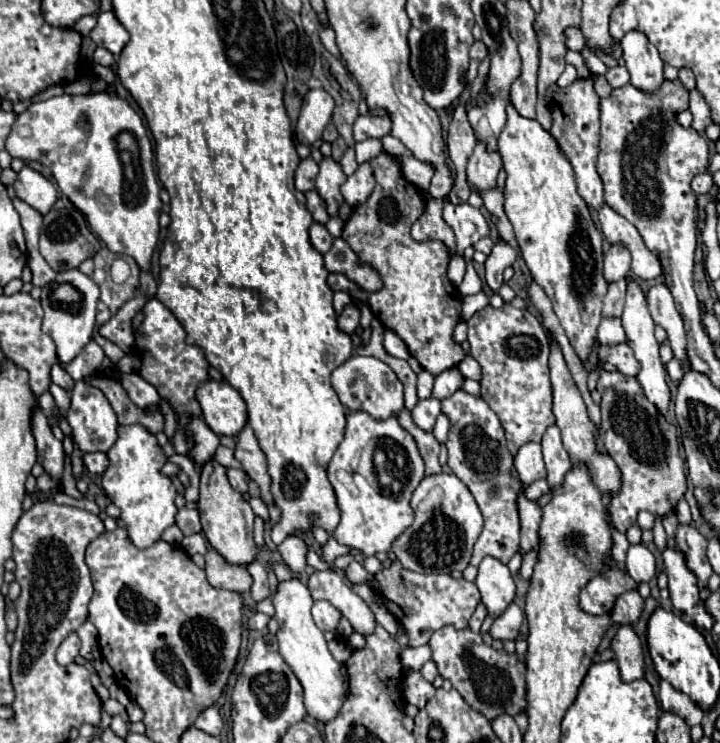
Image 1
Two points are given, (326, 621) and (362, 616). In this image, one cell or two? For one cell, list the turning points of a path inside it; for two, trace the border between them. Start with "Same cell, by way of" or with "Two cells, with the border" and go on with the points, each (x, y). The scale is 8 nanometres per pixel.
Two cells, with the border (314, 600), (325, 600), (329, 603), (332, 603), (341, 612), (342, 616)

